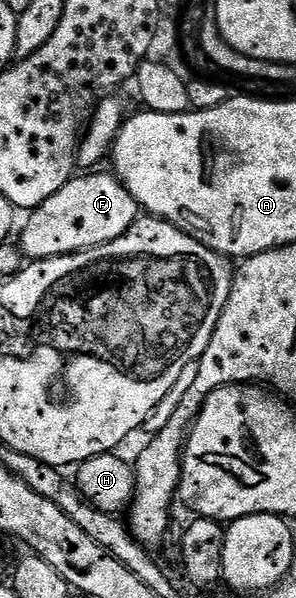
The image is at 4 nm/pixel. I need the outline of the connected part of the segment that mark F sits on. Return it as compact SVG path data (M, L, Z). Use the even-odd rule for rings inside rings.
M86 172L83 178L74 176L54 196L29 211L30 219L20 241L20 249L27 259L55 258L108 244L134 226L140 217L138 201L113 173L98 173L102 172Z

